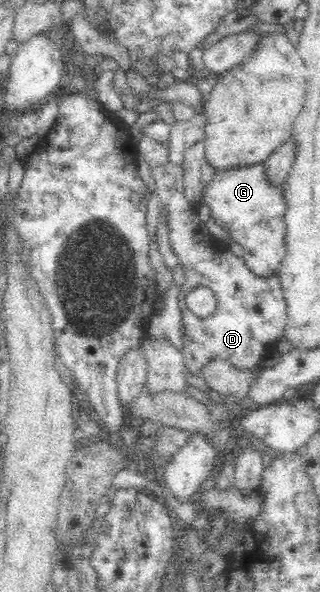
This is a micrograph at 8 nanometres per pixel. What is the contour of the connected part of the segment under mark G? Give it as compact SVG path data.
M263 166L216 168L212 179L201 185L199 202L210 211L209 219L242 245L244 265L260 279L274 278L285 254L284 226L281 224L284 202L279 187L270 187L264 181Z

